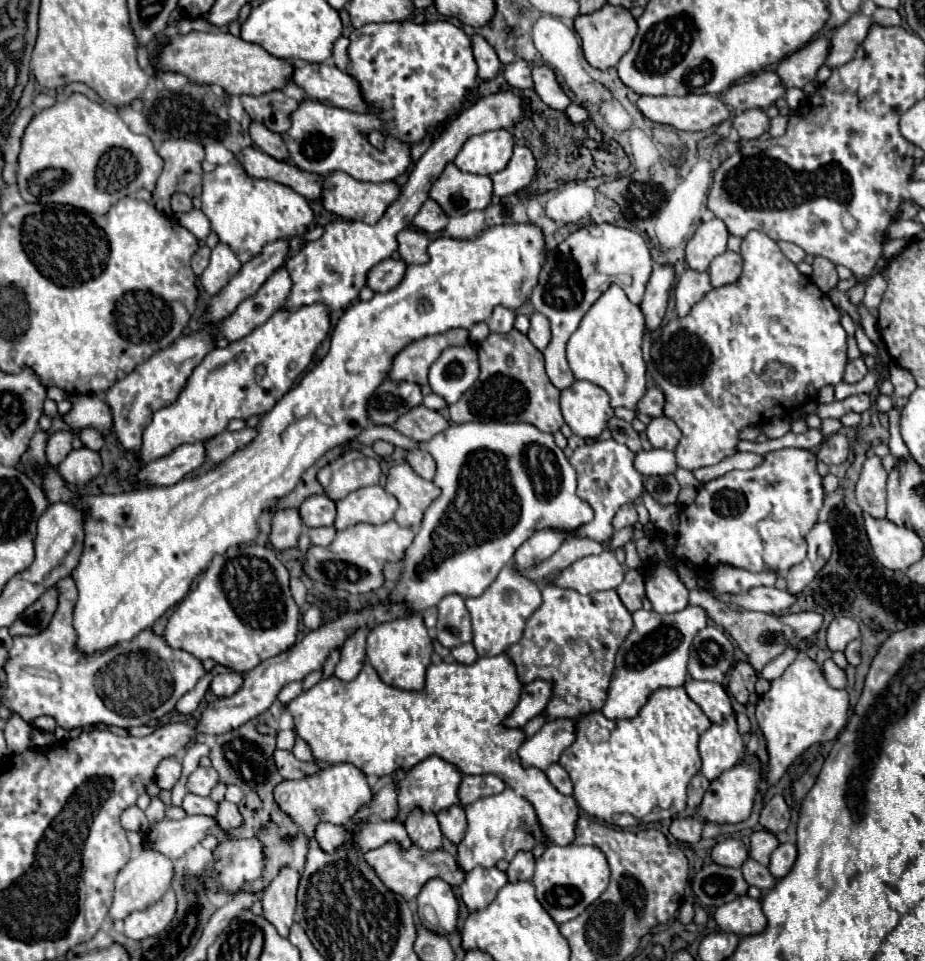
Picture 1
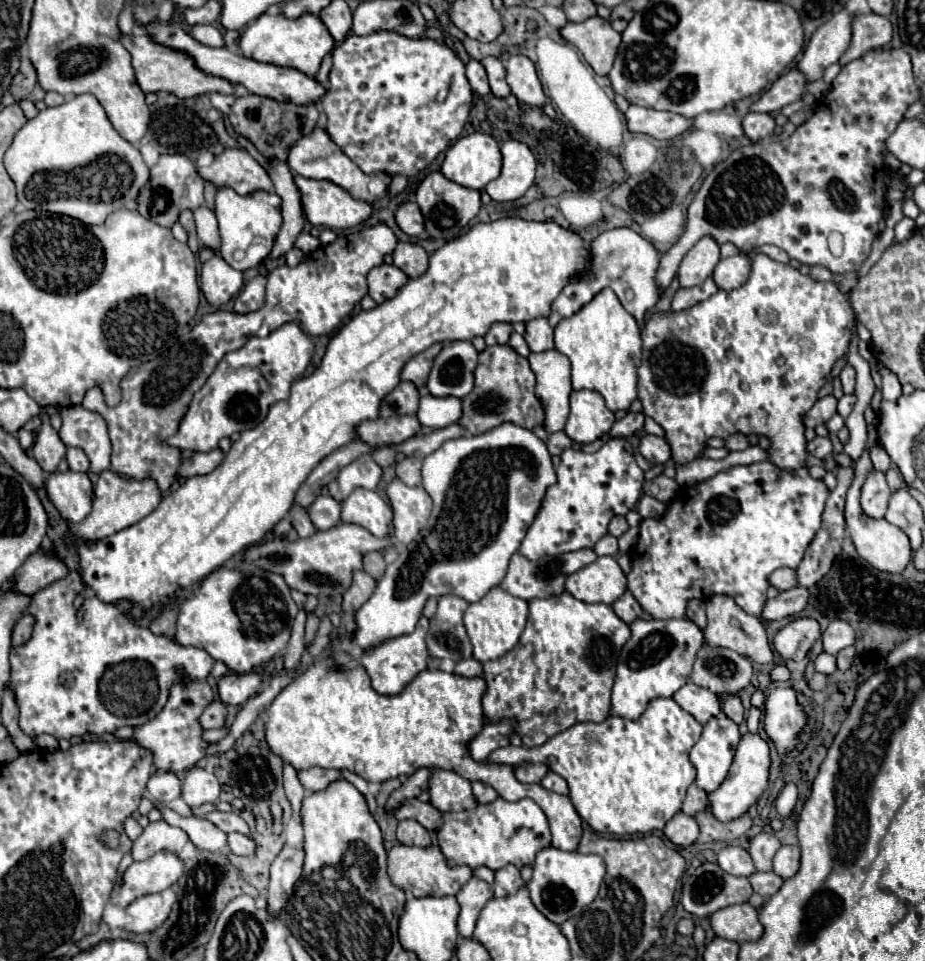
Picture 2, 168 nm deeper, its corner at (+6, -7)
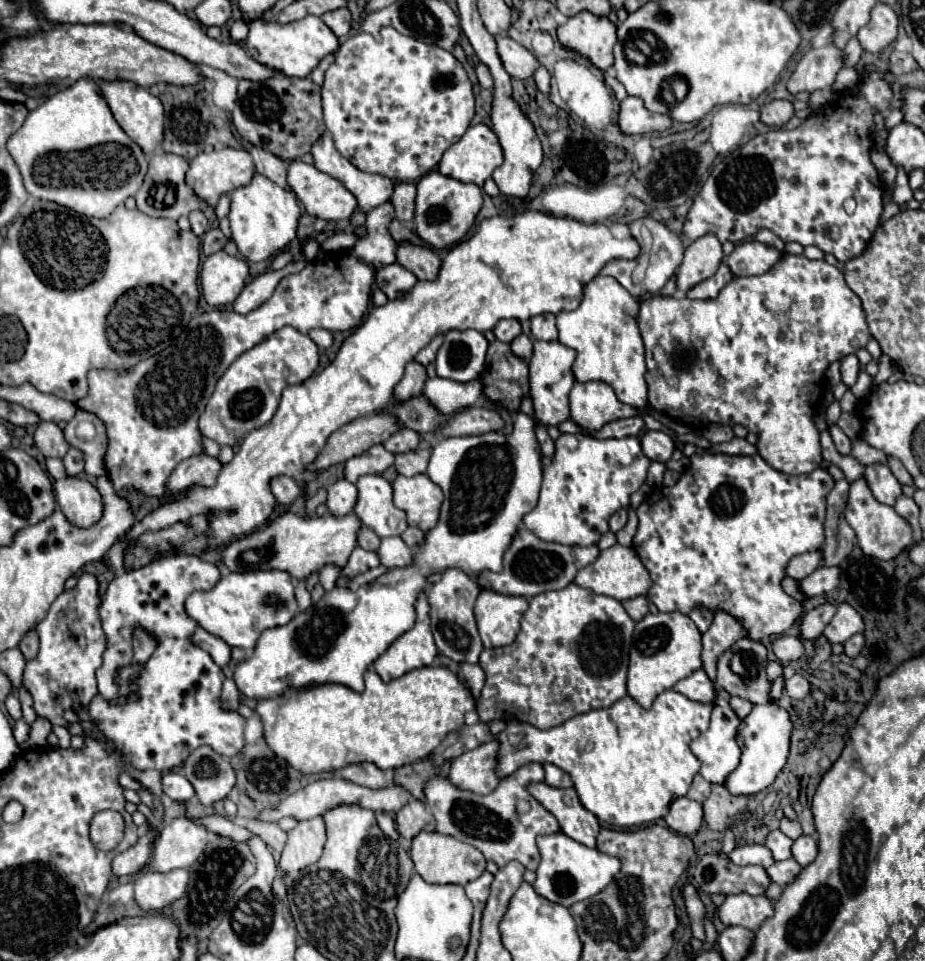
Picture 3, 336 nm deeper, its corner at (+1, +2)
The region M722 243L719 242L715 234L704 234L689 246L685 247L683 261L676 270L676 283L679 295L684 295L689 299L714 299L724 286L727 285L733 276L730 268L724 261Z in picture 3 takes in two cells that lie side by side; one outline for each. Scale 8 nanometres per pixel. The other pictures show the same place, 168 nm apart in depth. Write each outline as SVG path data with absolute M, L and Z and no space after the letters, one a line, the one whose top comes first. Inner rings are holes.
M704 234L704 236L700 236L689 246L686 246L683 261L678 266L678 270L676 270L676 283L679 295L686 294L690 288L696 286L702 280L711 278L717 272L717 268L723 263L724 257L722 243L719 242L715 234Z
M725 261L717 268L717 272L707 278L707 280L702 280L696 286L690 288L684 296L689 299L714 299L717 298L717 295L724 286L727 285L733 278L733 273L730 268L728 268Z

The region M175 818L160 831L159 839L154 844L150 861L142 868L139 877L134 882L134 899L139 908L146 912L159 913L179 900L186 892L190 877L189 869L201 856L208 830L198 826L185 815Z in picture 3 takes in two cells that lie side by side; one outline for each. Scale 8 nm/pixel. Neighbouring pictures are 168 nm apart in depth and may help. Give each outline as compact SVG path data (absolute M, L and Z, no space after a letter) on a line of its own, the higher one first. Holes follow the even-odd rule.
M185 815L180 817L160 831L151 859L141 873L188 869L199 859L206 845L208 830Z
M189 869L139 873L134 882L134 899L146 912L159 913L184 895L189 877Z

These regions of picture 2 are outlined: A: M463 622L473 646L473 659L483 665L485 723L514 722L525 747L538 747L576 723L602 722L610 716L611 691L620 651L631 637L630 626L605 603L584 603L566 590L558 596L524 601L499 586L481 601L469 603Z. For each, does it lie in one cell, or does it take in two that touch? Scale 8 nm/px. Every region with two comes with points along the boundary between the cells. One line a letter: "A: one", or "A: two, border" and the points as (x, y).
A: two, border (529, 602), (524, 628), (514, 646), (497, 658), (485, 660), (482, 663)

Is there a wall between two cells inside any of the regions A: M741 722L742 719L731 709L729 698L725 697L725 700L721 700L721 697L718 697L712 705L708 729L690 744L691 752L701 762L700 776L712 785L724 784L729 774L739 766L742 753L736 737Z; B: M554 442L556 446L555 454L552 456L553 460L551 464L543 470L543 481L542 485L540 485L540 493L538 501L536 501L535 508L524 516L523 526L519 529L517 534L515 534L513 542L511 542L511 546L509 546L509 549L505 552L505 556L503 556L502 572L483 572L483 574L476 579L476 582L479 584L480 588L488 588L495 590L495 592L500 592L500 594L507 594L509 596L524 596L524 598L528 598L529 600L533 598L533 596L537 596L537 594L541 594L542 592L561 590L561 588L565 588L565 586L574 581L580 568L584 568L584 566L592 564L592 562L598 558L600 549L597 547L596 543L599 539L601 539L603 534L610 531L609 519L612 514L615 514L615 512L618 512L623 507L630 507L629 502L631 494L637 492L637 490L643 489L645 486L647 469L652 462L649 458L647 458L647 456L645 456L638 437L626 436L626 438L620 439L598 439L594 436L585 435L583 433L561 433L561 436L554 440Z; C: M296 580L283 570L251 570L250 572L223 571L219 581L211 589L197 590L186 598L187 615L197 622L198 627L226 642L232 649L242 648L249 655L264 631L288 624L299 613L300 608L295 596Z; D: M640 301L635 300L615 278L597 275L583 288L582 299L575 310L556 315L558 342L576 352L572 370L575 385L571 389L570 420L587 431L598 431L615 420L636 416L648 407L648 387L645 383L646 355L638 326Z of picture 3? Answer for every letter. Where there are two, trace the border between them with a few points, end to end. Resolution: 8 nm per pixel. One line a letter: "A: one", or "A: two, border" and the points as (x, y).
A: one
B: two, border (523, 527), (547, 541), (566, 545), (595, 544)
C: one
D: two, border (576, 381), (600, 380), (606, 383), (624, 403), (635, 406), (640, 410)

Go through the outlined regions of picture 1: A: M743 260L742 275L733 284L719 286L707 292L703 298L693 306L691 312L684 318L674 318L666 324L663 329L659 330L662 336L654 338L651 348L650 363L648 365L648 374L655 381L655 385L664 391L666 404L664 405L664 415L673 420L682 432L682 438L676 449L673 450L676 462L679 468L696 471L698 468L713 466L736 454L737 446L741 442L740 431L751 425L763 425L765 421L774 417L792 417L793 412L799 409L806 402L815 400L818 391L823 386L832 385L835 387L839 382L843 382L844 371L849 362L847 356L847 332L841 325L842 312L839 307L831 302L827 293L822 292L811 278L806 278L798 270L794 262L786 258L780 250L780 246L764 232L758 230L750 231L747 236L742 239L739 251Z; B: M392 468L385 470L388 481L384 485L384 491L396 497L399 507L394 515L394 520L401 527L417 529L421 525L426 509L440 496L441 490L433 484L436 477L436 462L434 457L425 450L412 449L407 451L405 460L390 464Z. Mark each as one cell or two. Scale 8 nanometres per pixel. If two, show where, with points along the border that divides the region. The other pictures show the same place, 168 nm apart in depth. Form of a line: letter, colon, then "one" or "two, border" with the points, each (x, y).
A: one
B: two, border (404, 461), (421, 477), (432, 481)

